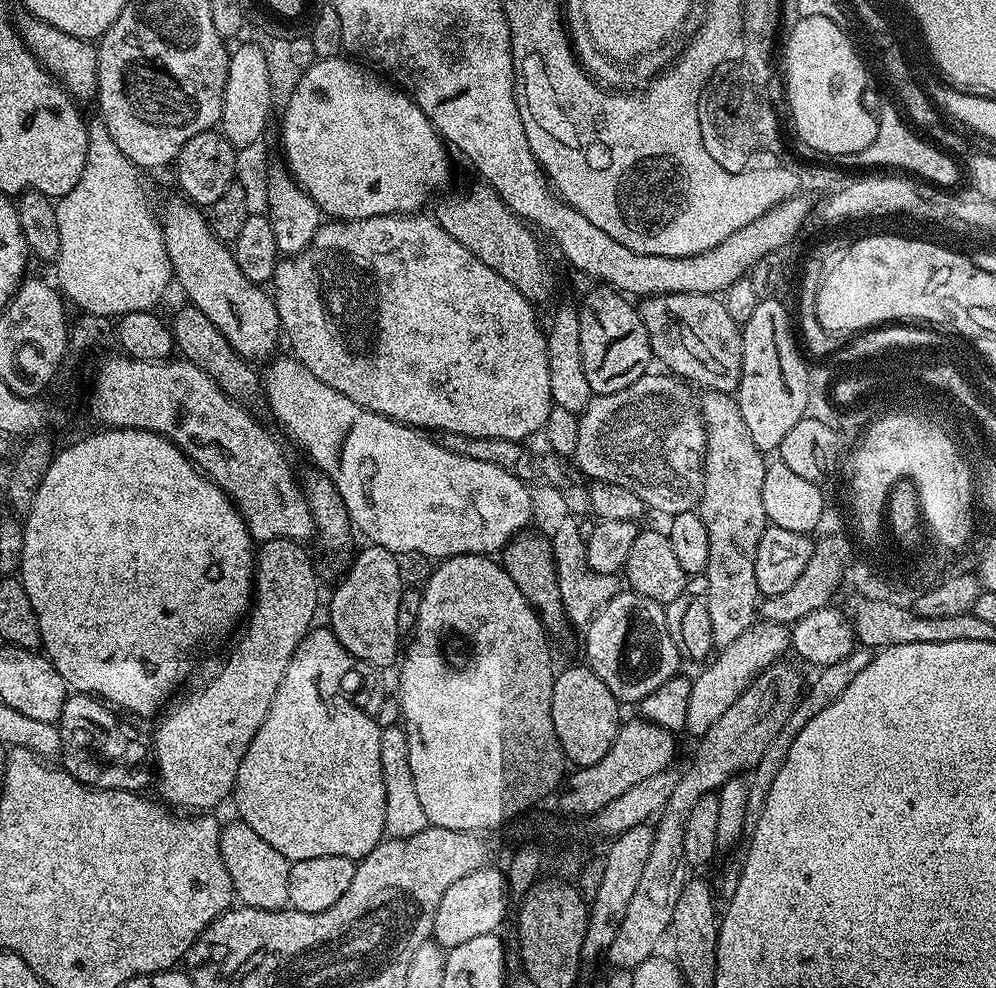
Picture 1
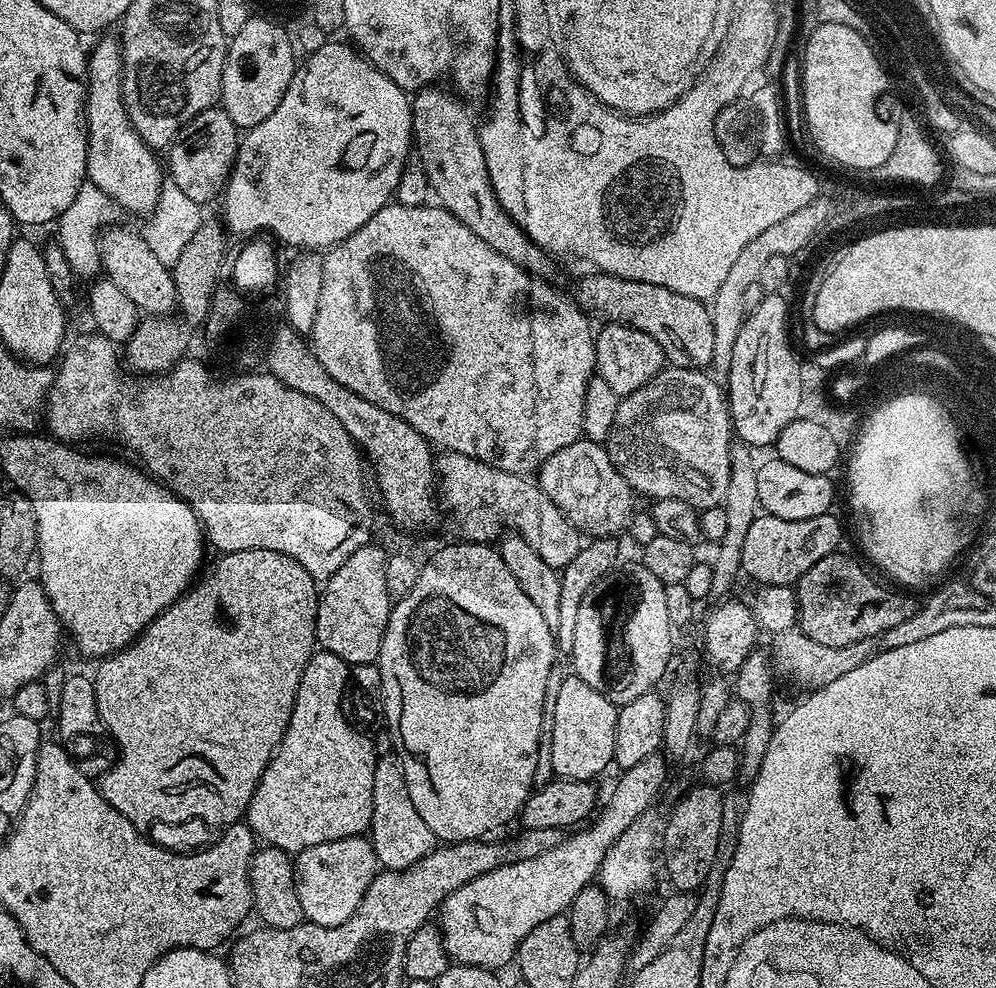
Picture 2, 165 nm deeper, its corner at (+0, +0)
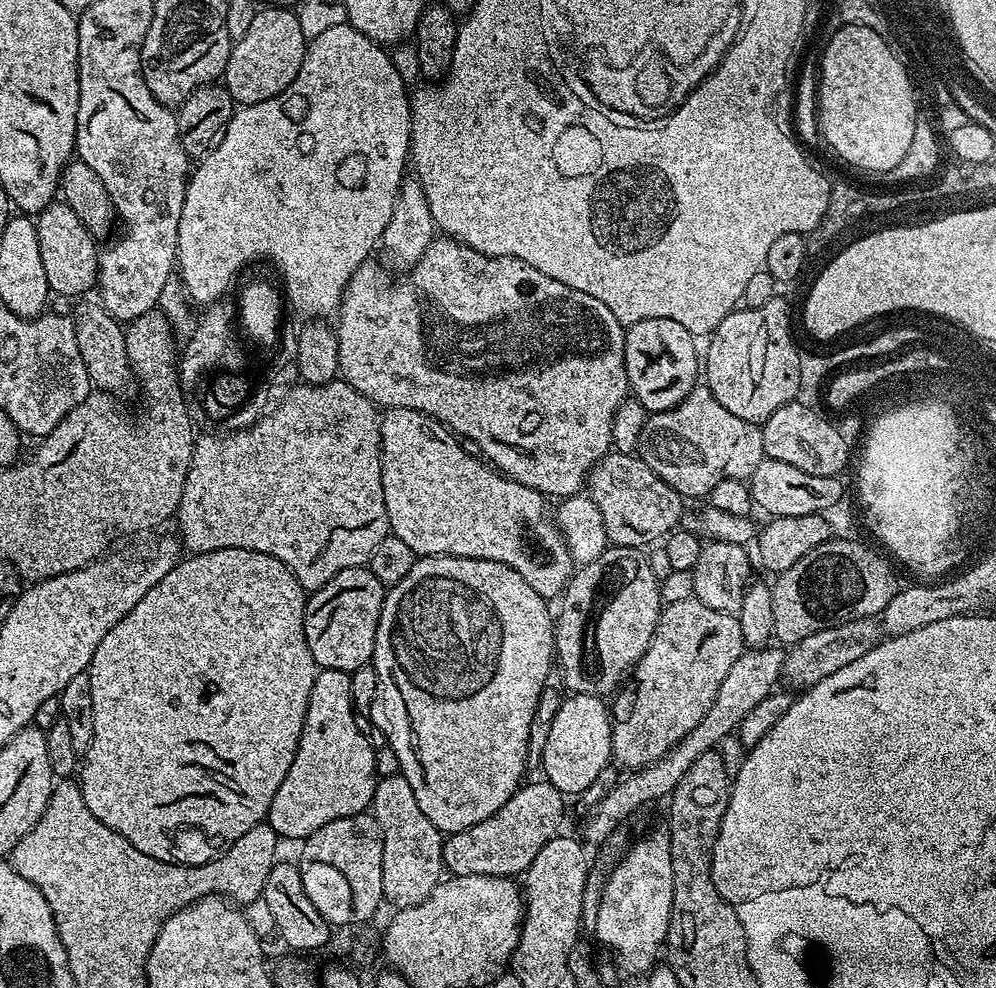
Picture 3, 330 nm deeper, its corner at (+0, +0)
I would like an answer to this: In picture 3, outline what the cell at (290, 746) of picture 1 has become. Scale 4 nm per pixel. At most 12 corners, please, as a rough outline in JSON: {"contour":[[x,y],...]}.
{"contour":[[317,671],[266,822],[303,842],[369,811],[376,748],[351,675]]}

